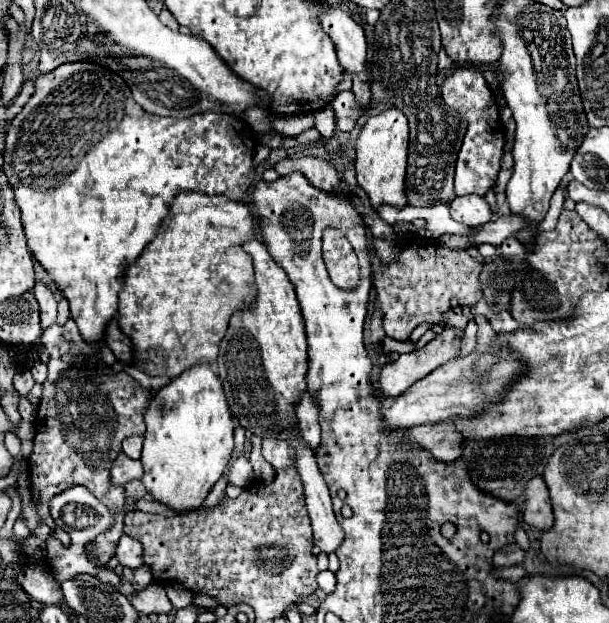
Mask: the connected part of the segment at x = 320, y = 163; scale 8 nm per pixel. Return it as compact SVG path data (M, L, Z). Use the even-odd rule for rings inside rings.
M311 156L293 160L285 158L277 163L275 170L281 176L301 172L313 186L317 186L319 190L327 190L327 192L337 192L337 186L341 182L335 166L331 162L325 162L321 158L311 158Z

